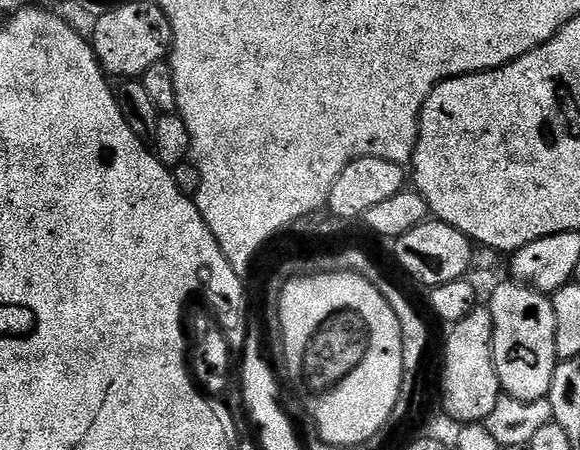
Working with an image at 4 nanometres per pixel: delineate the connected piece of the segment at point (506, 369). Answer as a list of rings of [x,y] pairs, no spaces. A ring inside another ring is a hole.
[[[508,279],[498,285],[486,308],[492,316],[492,358],[501,390],[514,400],[547,398],[558,364],[551,296]]]

